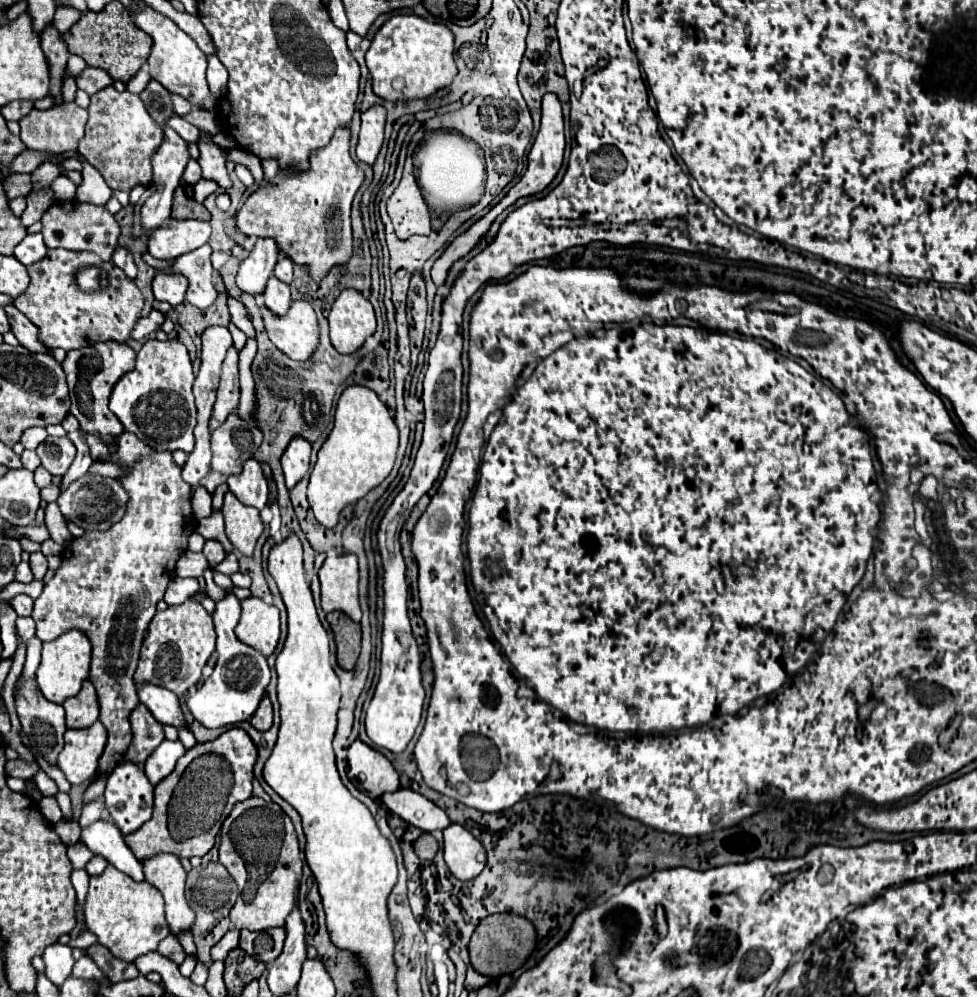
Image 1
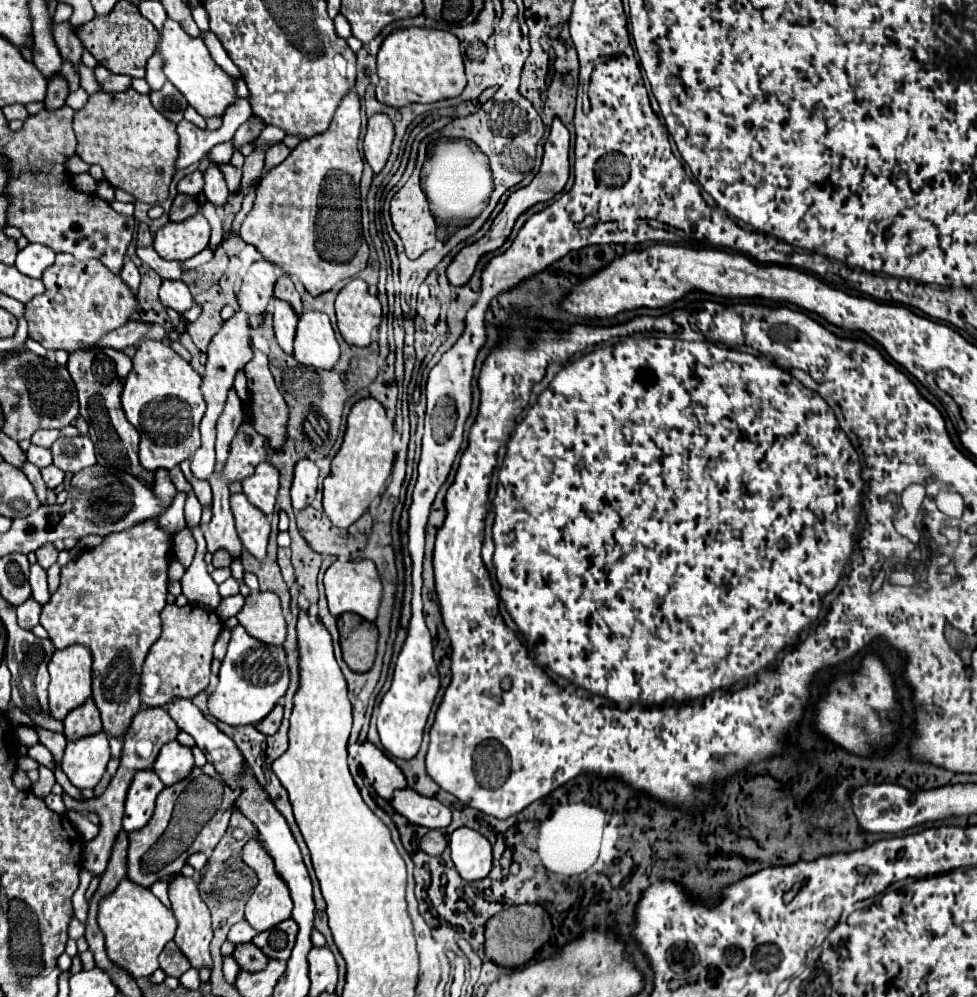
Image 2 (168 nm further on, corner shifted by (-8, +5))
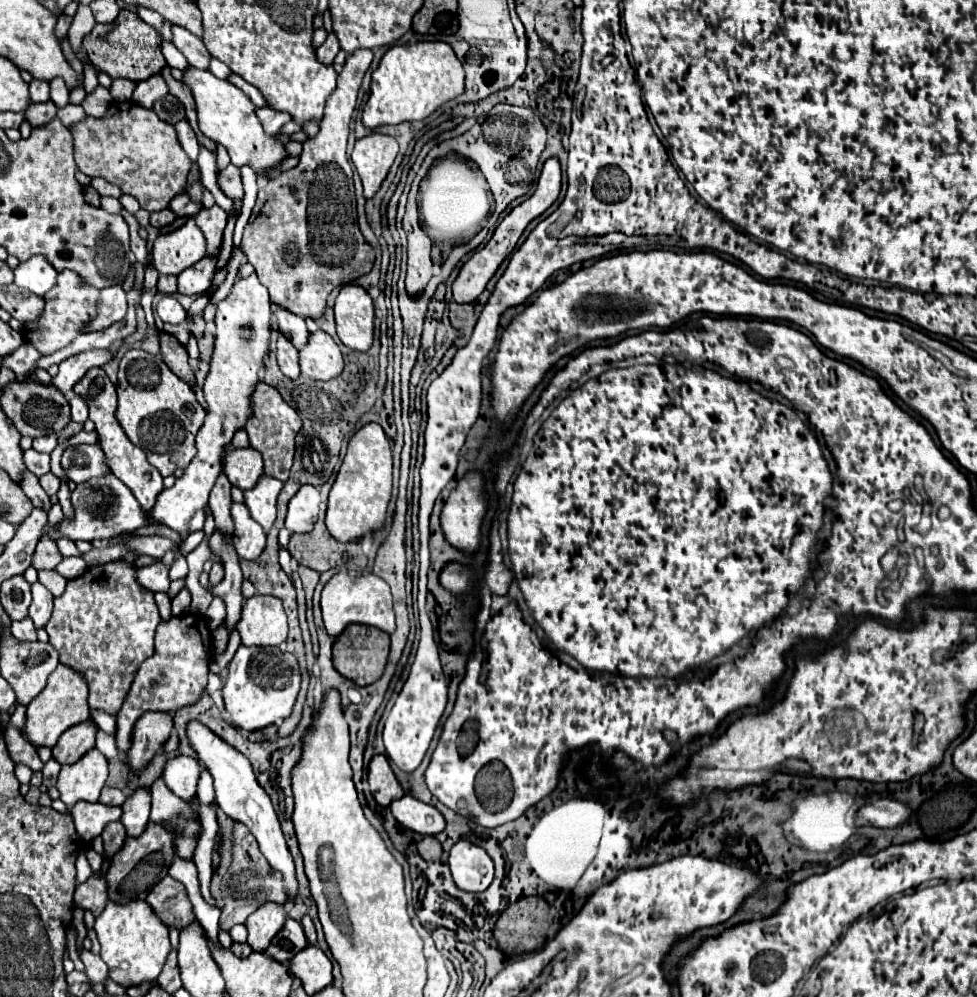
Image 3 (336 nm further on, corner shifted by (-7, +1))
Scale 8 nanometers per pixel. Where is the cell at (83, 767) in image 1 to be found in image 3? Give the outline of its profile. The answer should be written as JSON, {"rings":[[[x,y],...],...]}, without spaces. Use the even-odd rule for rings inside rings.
{"rings":[[[94,747],[88,753],[84,753],[76,763],[62,765],[56,787],[60,791],[60,799],[68,807],[72,807],[76,801],[96,803],[106,777],[108,777],[106,757]]]}

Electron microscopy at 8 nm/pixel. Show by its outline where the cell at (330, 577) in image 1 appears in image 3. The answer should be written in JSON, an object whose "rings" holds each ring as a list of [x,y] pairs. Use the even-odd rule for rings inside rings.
{"rings":[[[338,571],[330,577],[330,581],[322,589],[322,619],[326,625],[326,631],[336,637],[344,631],[350,623],[362,623],[378,627],[380,631],[392,633],[396,629],[394,625],[394,609],[392,609],[392,593],[386,581],[382,581],[378,575],[350,575],[346,571]]]}

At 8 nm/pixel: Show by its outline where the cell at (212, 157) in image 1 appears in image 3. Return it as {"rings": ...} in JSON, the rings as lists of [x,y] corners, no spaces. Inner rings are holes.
{"rings":[[[212,205],[210,209],[200,209],[194,215],[194,219],[196,219],[196,225],[206,233],[206,239],[208,239],[206,255],[214,255],[222,243],[222,231],[228,221],[226,211],[218,205]]]}

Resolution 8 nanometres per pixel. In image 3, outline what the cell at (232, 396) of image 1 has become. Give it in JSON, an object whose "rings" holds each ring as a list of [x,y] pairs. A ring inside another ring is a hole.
{"rings":[[[222,471],[212,487],[212,493],[210,493],[210,509],[212,509],[212,515],[214,515],[214,521],[216,521],[216,527],[218,529],[224,529],[226,535],[232,535],[234,531],[234,525],[232,525],[232,517],[230,517],[230,481],[226,479],[226,473]]]}

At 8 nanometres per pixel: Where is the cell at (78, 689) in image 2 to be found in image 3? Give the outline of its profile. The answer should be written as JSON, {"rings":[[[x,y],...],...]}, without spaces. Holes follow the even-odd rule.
{"rings":[[[60,663],[52,675],[48,677],[48,685],[46,689],[34,699],[30,701],[30,705],[26,707],[26,729],[24,729],[24,737],[34,745],[46,745],[46,747],[54,747],[60,733],[80,721],[86,721],[90,717],[90,707],[88,707],[88,685],[84,681],[84,675],[74,671],[72,667]]]}

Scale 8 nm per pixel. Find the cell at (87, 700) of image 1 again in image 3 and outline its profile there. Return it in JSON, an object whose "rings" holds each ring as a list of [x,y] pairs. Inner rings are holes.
{"rings":[[[92,717],[82,723],[76,723],[74,727],[66,729],[60,735],[58,743],[52,747],[52,757],[60,765],[78,761],[78,757],[82,757],[86,751],[90,751],[94,747],[96,733],[98,733],[98,725],[94,723]]]}

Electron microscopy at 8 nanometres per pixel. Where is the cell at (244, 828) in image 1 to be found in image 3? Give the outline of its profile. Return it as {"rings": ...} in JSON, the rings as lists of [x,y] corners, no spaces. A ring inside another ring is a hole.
{"rings":[[[266,901],[260,905],[258,911],[254,911],[244,923],[248,929],[248,945],[252,945],[254,951],[264,951],[268,941],[282,929],[286,919],[288,913],[282,903]]]}

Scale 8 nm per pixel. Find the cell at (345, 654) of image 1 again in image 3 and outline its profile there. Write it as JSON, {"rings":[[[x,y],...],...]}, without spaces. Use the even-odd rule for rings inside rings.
{"rings":[[[348,625],[338,639],[334,639],[334,667],[346,677],[352,679],[356,685],[370,685],[374,683],[386,665],[388,659],[388,649],[390,649],[390,635],[382,633],[380,629],[368,627],[368,625]]]}

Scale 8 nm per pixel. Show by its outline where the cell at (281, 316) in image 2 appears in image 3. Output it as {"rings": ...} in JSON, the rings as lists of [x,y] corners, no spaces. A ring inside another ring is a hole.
{"rings":[[[282,333],[278,335],[276,345],[278,345],[278,351],[276,351],[276,355],[278,355],[278,365],[280,365],[282,373],[284,373],[288,379],[298,379],[300,369],[298,369],[298,351],[296,351],[296,347],[294,347],[292,341],[290,341],[286,335],[282,335]]]}

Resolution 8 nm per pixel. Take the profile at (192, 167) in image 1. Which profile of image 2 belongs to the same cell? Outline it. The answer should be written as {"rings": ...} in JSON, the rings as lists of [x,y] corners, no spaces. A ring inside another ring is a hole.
{"rings":[[[199,171],[183,177],[177,185],[177,193],[183,193],[183,195],[191,195],[191,197],[197,197],[199,193],[203,191],[203,177]]]}

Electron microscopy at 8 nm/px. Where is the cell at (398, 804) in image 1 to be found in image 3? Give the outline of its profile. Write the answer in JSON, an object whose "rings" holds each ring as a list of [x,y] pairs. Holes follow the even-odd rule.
{"rings":[[[410,795],[392,801],[390,809],[398,823],[420,835],[438,835],[444,829],[442,813],[436,807],[422,803]]]}

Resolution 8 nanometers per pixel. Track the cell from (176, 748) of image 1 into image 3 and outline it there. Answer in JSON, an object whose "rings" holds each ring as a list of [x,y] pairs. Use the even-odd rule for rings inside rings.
{"rings":[[[174,755],[166,761],[162,779],[168,789],[184,801],[190,801],[196,795],[196,783],[200,775],[200,765],[196,759],[186,755]]]}

